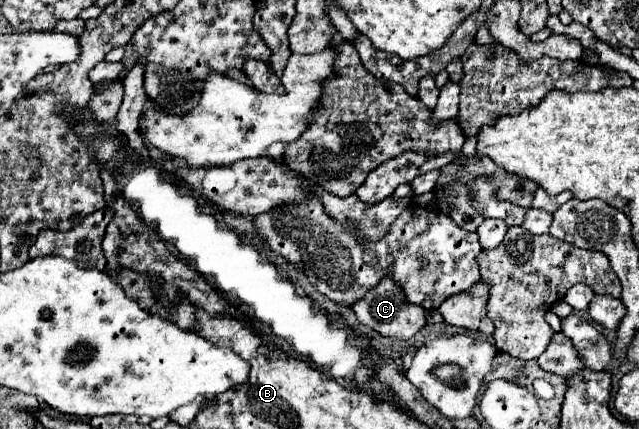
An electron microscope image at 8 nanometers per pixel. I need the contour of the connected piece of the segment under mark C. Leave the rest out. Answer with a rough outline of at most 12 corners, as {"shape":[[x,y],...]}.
{"shape":[[391,275],[353,311],[385,337],[409,339],[427,323]]}

